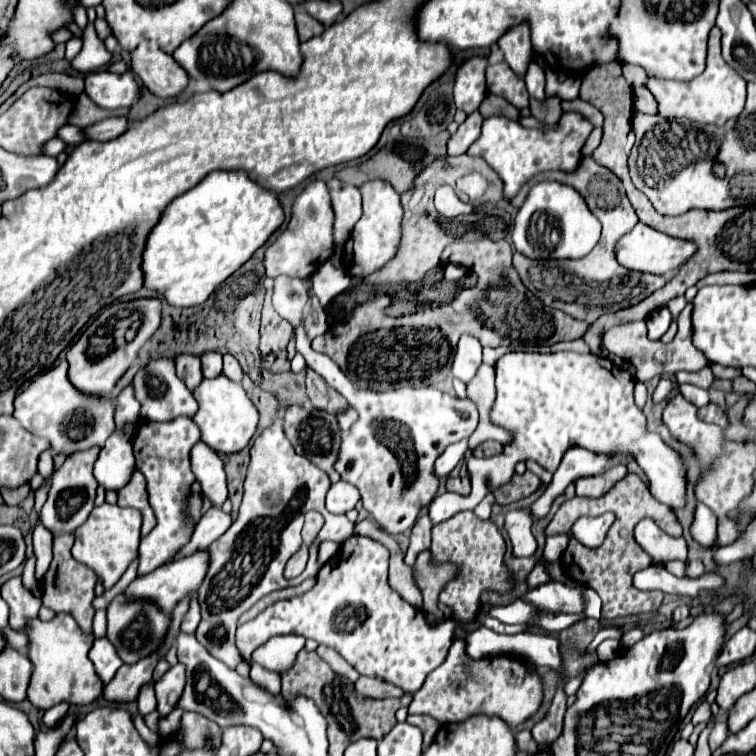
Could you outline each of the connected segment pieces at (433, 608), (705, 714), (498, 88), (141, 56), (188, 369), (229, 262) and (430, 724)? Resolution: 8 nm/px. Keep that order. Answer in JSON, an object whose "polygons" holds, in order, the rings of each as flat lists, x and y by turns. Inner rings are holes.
{"polygons":[[[420,552,414,564,414,576,418,586,422,588,422,596,424,596,424,614,430,622,438,624,444,620,442,610,438,608,438,596,442,592,442,588,454,580,454,568,448,564,434,564,430,552]],[[702,700,696,710,694,710,694,716,692,716,692,724,700,724,700,722,708,722,712,718,712,712,710,712,710,704,706,700]],[[506,62,488,64,486,82,488,82,490,94,498,94,498,96,506,98,516,108,528,108,530,96,526,92,524,80,520,76,516,76]],[[144,40,132,52,130,64,144,86,160,98,178,96,190,80,186,70,170,54,162,52,156,42,150,40]],[[180,354,176,358,176,372,178,372,178,378,186,384,186,388,190,388,190,392,194,388,198,388,198,384,204,380,202,370,200,370,200,358,198,356]],[[216,170,210,172,202,184,194,186,186,194,178,196,162,214,162,220,148,236,144,250,144,286,166,296,172,306,188,308,208,300,218,284,222,284,232,272,236,272,252,254,268,242,268,238,282,226,284,208,276,192,258,186,242,170]],[[408,716,408,722,412,726,418,726,422,730,422,734,424,734,424,746,422,748,426,750,432,744,432,740,434,740,440,724,432,716]]]}

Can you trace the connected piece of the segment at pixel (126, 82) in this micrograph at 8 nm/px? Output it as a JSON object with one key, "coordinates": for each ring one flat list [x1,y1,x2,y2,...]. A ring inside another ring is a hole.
{"coordinates":[[92,72,86,76,86,90,84,90,94,104,100,108,116,110,132,106,138,98,138,82,132,72,114,74,114,72]]}

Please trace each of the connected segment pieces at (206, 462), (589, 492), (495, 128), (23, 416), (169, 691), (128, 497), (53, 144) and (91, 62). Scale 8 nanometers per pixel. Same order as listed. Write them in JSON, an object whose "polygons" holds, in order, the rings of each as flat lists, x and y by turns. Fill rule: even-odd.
{"polygons":[[[198,442,192,448,190,460,192,460,192,472,196,480,202,484,202,492,208,496,213,506,221,508,228,498,224,462,212,448,208,448,202,442]],[[614,466,604,470,598,476,584,476,578,480,578,496,586,496,586,498,600,498,608,492,608,488,612,488,622,476,626,474,626,466]],[[564,112,560,118,560,128,552,132,540,132,524,128,516,120,508,120,504,116,486,118,482,124,480,138,468,148,468,156,484,158,504,180,504,194,514,198,520,188,536,174,558,170,558,172,574,172,582,160,582,146,592,132,592,124,576,112]],[[60,360,50,370,35,376,30,385,14,400,14,418,32,434,50,442,52,454,70,456,76,450,88,450,100,446,116,432,114,424,116,400,108,396,86,396,78,392,68,380,68,362],[98,432,98,438,96,438]],[[182,664,172,666,156,682,156,700,158,700,156,710,158,710,160,718,168,716,176,708,176,704,178,704,182,692,184,692,184,686,186,686,186,670,182,668]],[[138,470,132,474,132,480,124,488,118,490,118,506,136,508,142,512,142,516,144,516,142,534,144,536,156,526,156,516,148,504,148,496,146,496,146,480]],[[54,138,54,140,50,140,46,146,44,146,44,154,48,154,48,156,58,156,60,152,64,152,66,150,66,142,64,140,60,140,60,138]],[[88,24,88,28,84,30,84,36,82,36,84,46,71,62,74,69,94,71,110,63,112,54,106,50,104,42,98,36,92,36,92,34,94,34,94,24]]]}

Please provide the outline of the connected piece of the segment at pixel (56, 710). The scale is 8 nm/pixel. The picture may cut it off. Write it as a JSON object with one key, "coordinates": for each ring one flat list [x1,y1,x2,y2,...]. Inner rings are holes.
{"coordinates":[[62,702,62,704,58,704,58,706,50,708,50,710,46,710,42,722,44,722,48,728,54,728,54,726,56,726,64,716,66,716,66,712,68,712,68,704]]}

